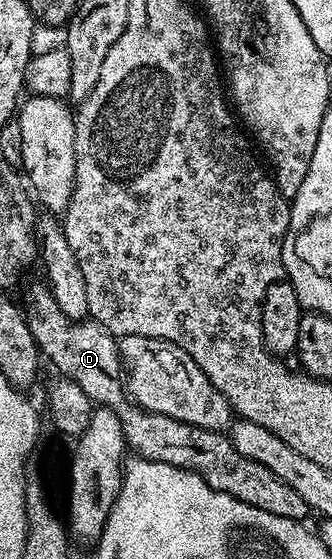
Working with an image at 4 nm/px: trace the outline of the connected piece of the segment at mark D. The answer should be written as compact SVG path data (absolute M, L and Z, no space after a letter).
M38 280L30 284L29 291L25 294L25 302L23 301L23 311L27 327L31 330L44 361L49 361L60 377L79 384L79 388L83 388L83 392L87 392L89 399L98 407L117 413L123 428L125 445L136 457L190 470L213 490L223 492L227 496L235 496L243 500L243 504L263 508L263 512L298 520L310 517L311 511L303 496L287 488L287 484L283 484L279 476L263 468L263 464L247 460L224 433L176 422L174 418L162 414L150 414L130 401L125 393L118 339L108 334L98 322L76 322L63 316L59 304L55 304L55 296L51 296L44 281Z

